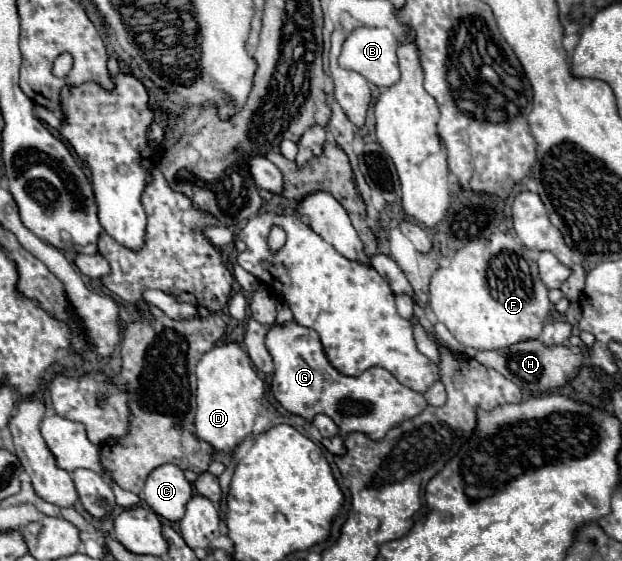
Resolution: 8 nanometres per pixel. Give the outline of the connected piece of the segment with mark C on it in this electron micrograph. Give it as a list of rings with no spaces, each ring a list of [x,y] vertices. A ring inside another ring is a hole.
[[[166,463],[148,475],[142,497],[160,517],[180,521],[192,495],[194,487],[186,481],[184,471],[174,463]]]

